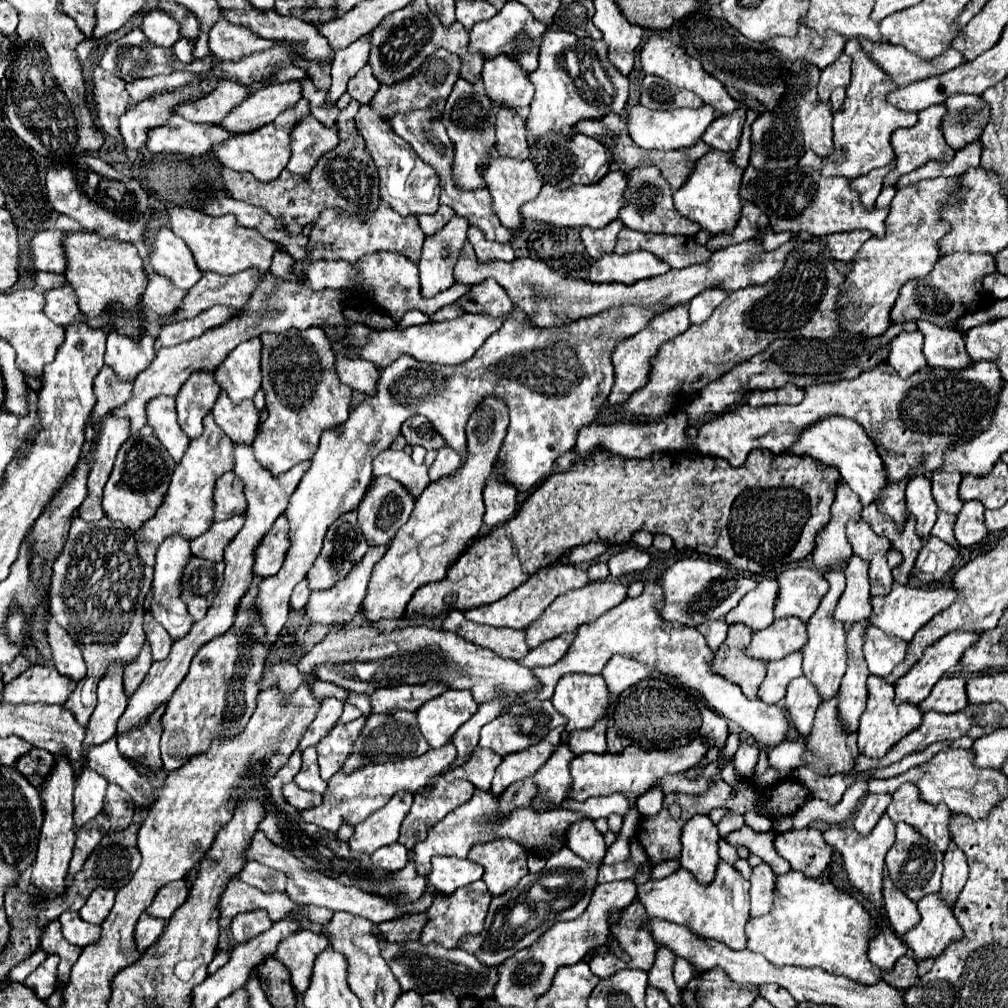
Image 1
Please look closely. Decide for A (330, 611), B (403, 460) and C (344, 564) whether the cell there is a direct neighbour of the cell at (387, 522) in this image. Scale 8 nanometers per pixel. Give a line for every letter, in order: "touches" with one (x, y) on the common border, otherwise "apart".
A: touches (378, 546)
B: touches (399, 482)
C: touches (361, 529)

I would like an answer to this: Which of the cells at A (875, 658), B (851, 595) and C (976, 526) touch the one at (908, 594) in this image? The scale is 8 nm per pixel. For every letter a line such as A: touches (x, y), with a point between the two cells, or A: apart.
A: touches (888, 635)
B: touches (872, 609)
C: apart

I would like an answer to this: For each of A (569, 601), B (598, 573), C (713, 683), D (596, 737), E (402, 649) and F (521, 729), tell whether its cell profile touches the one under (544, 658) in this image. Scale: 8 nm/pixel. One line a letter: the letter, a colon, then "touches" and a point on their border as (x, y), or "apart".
A: touches (551, 639)
B: apart
C: touches (560, 658)
D: apart
E: touches (524, 665)
F: apart

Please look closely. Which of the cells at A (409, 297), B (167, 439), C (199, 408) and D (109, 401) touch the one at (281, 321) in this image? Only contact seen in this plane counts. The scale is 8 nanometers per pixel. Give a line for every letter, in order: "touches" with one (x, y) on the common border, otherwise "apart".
A: touches (326, 288)
B: touches (153, 399)
C: touches (191, 375)
D: touches (126, 400)

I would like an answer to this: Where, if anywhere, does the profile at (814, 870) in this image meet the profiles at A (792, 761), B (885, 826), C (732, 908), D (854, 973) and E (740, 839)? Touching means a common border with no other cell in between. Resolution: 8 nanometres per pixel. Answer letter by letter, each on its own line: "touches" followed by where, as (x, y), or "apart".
A: apart
B: touches (826, 842)
C: apart
D: touches (804, 874)
E: touches (778, 853)

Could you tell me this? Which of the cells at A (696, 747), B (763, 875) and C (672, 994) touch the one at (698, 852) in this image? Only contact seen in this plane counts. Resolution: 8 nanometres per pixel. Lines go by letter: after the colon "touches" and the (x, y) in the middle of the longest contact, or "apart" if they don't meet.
A: apart
B: apart
C: apart

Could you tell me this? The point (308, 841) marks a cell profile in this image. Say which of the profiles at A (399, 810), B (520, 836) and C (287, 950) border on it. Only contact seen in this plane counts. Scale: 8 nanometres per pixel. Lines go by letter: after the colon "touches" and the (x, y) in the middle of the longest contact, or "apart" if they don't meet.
A: touches (357, 851)
B: touches (416, 869)
C: apart

